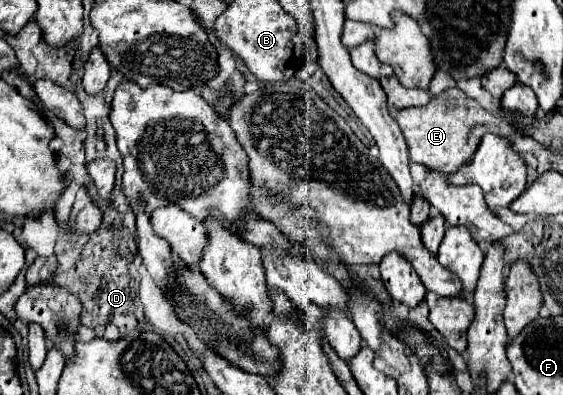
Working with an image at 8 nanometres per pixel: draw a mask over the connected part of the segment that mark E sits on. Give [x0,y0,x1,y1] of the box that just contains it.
[395,87,517,175]

